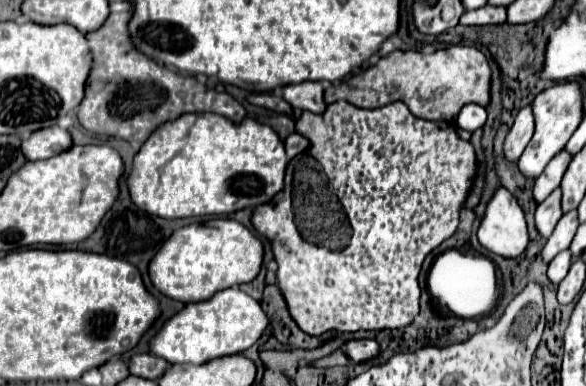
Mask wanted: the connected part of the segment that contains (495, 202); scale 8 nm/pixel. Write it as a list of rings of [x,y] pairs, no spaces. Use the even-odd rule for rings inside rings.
[[[499,188],[477,230],[479,242],[493,254],[517,258],[527,250],[529,232],[521,206],[509,190]]]

